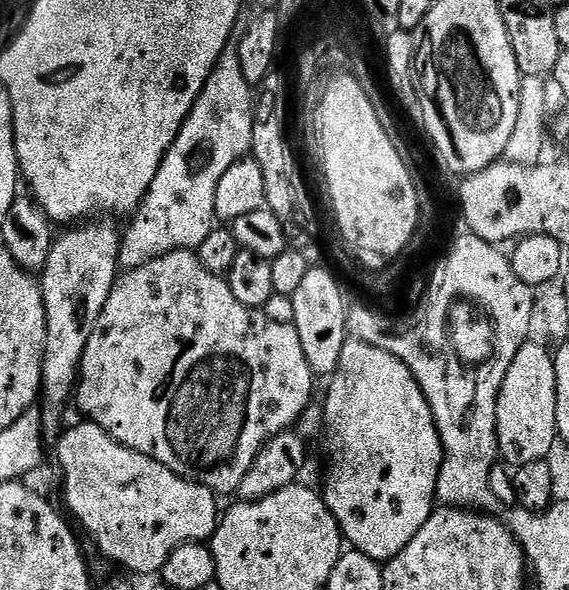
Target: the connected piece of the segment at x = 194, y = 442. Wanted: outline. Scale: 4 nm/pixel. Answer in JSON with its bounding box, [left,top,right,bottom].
[78,251,314,497]

